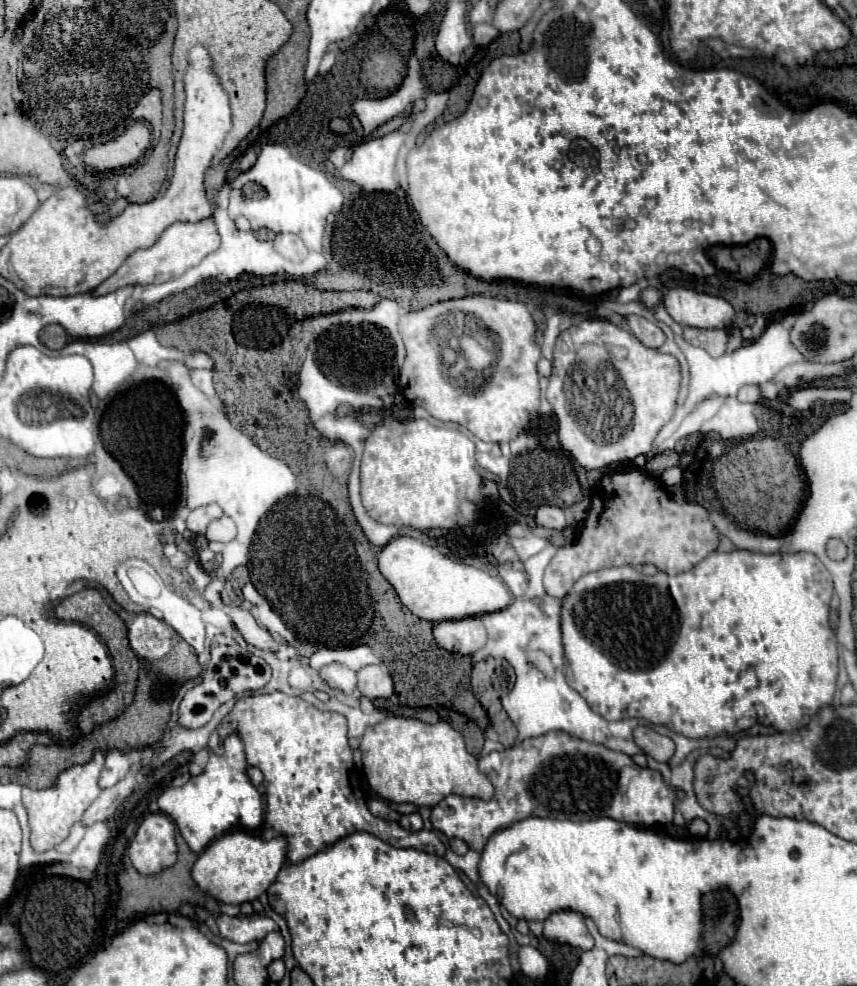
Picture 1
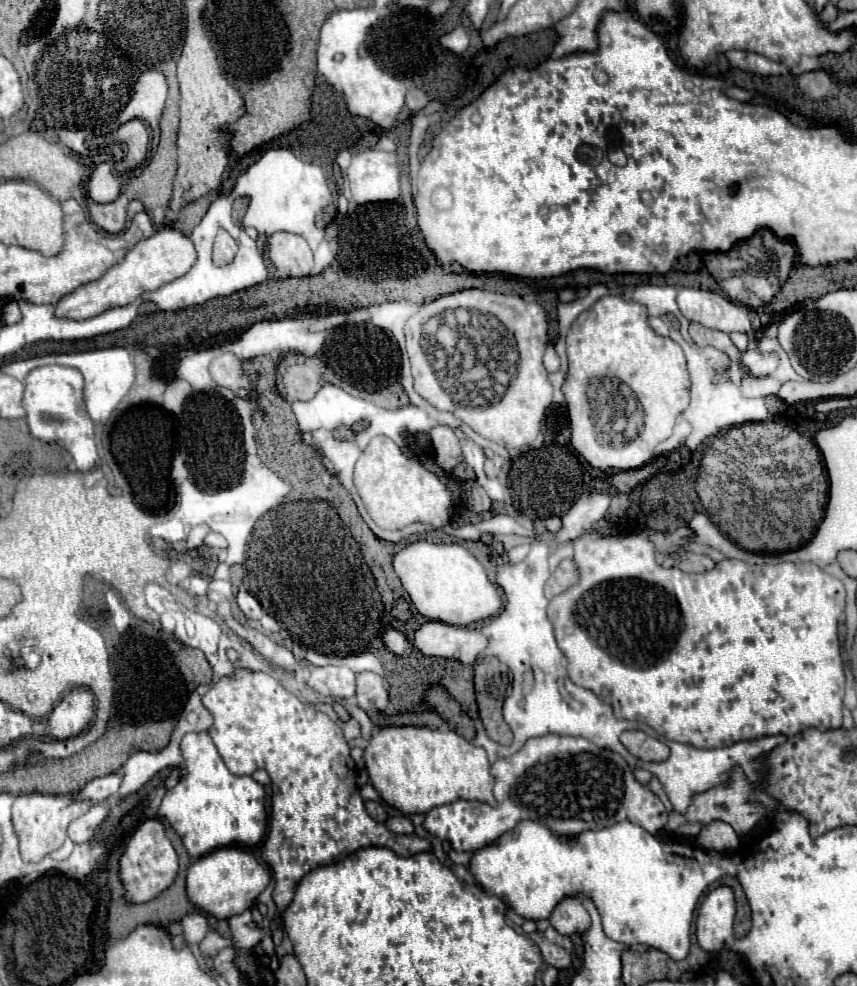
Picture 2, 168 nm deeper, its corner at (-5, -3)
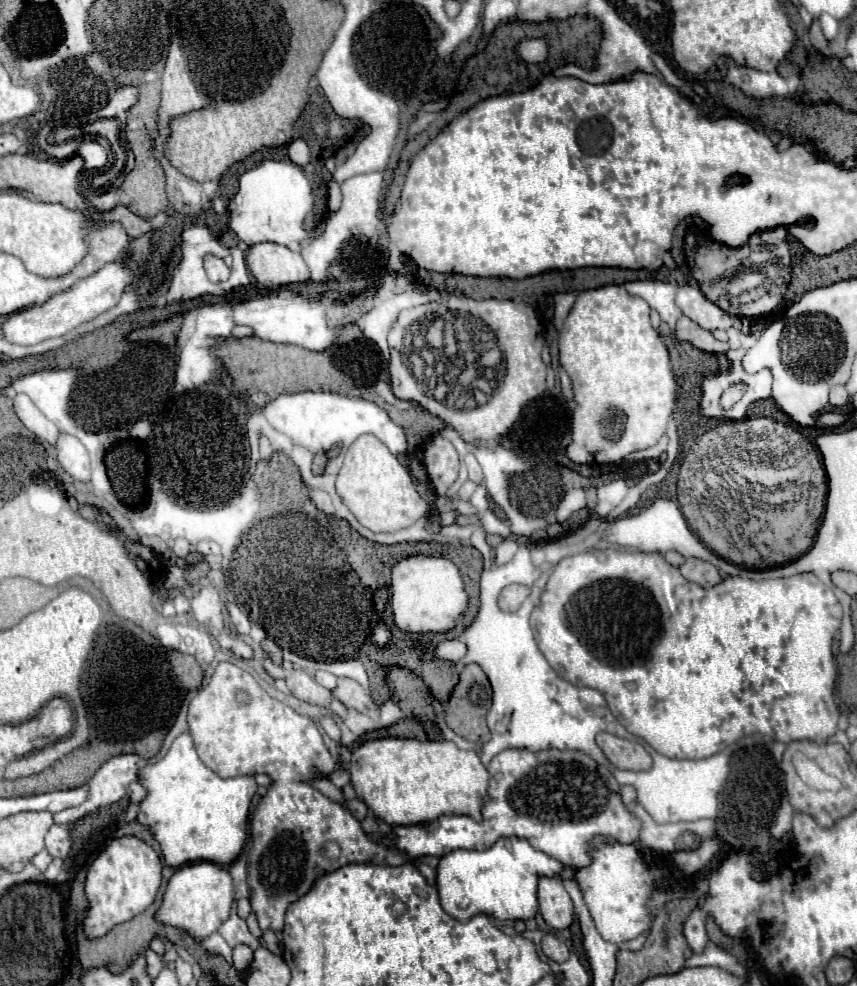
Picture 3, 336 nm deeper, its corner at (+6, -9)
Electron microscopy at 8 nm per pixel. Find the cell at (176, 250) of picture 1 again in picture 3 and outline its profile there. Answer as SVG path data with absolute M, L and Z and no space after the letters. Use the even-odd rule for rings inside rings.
M122 262L106 264L94 276L88 276L88 278L80 280L76 286L72 286L70 290L52 296L42 306L32 306L32 308L10 314L2 322L2 334L4 334L4 338L8 342L22 344L22 346L32 346L32 344L40 344L40 342L44 342L48 338L64 336L72 328L76 328L76 326L88 322L88 320L96 318L98 314L114 308L116 302L120 300L124 288L130 284L130 278L132 278L132 272L130 272L130 268L126 264L122 264Z

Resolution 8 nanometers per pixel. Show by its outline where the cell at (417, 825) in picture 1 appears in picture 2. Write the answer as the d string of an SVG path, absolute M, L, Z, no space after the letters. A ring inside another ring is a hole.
M391 816L385 824L391 832L397 832L397 834L413 834L415 832L415 826L407 816Z

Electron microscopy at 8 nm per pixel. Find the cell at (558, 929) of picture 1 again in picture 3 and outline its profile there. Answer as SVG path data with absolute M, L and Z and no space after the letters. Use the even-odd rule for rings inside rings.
M542 876L538 880L538 904L540 914L550 928L562 930L572 925L574 906L558 876Z

